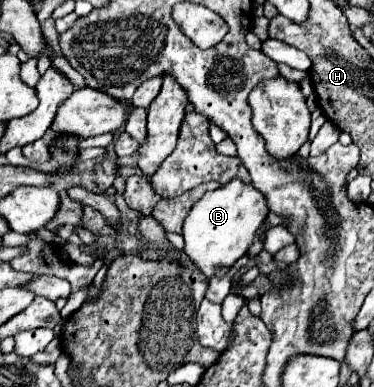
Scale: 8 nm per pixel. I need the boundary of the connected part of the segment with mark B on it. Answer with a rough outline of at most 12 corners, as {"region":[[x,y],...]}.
{"region":[[231,180],[183,222],[183,252],[205,276],[245,256],[269,210]]}

